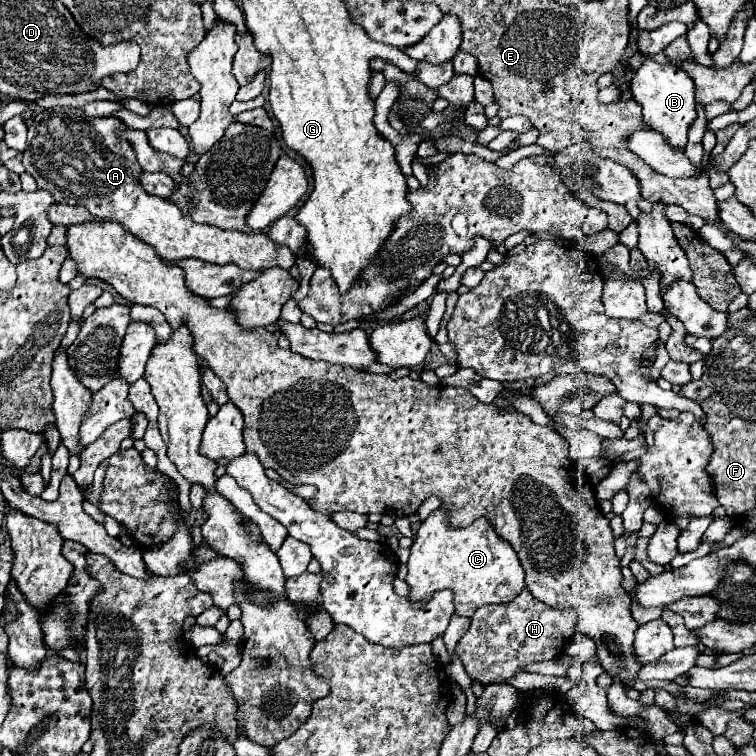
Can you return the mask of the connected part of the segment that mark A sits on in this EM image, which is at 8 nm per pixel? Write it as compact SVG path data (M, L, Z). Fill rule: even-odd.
M59 107L59 109L45 109L41 111L33 123L29 125L29 137L27 137L27 149L23 151L23 167L27 173L31 173L37 179L39 189L49 191L57 203L67 203L67 205L81 205L85 207L93 217L101 221L117 221L121 223L127 231L131 231L135 237L139 237L143 243L149 243L157 249L157 253L167 259L167 261L179 261L179 259L201 259L207 263L235 263L243 269L269 269L269 267L283 267L291 269L295 255L287 247L279 247L267 239L265 233L255 233L247 235L241 231L223 231L213 225L201 225L195 223L191 215L183 213L173 201L161 199L157 195L149 195L141 183L141 167L135 157L133 145L119 137L117 133L123 131L127 125L117 119L117 117L103 117L89 121L83 109L75 107Z

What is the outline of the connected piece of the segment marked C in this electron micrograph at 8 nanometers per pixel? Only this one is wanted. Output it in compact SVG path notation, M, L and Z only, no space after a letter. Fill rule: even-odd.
M439 507L419 525L407 563L407 583L411 585L409 599L413 603L425 603L433 591L453 589L455 613L463 617L471 617L481 605L515 599L515 595L525 587L525 573L511 543L495 533L487 517L479 517L463 529L451 527L449 517L451 511Z

